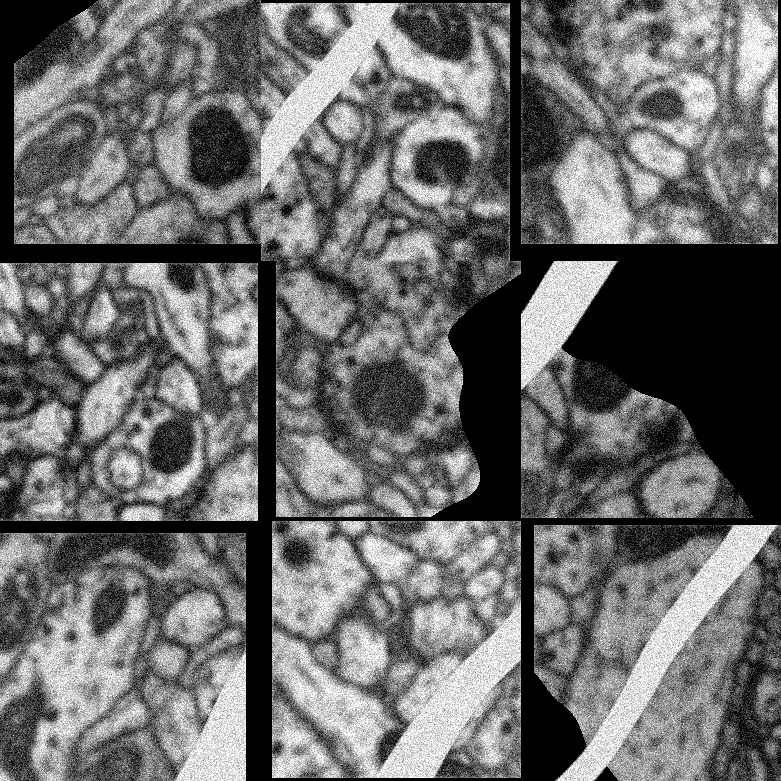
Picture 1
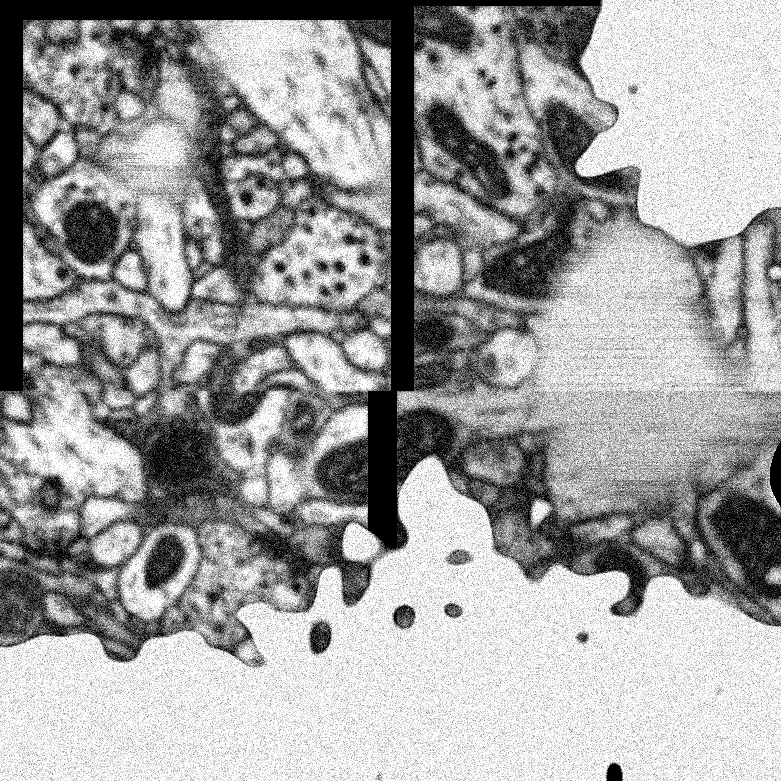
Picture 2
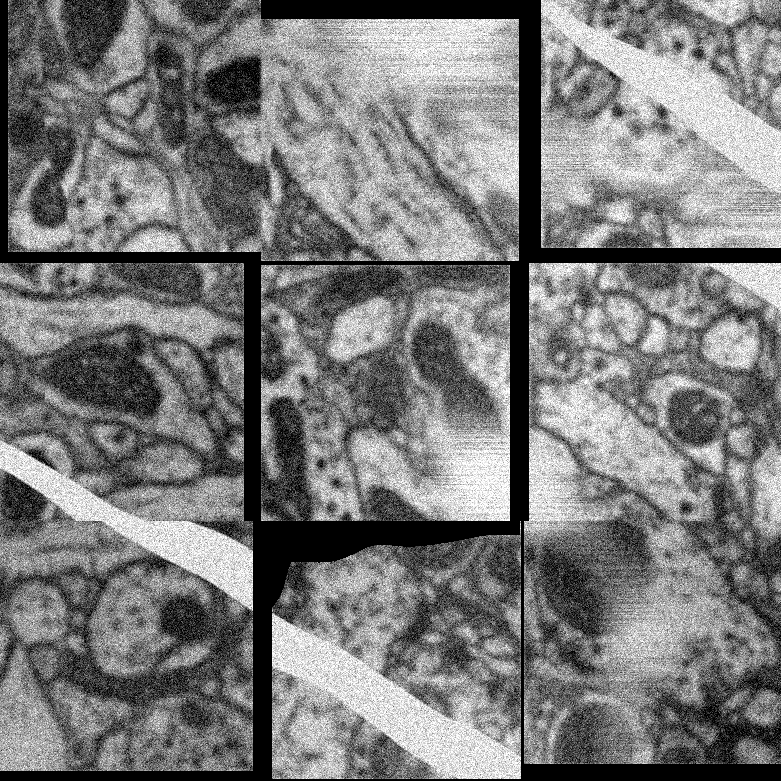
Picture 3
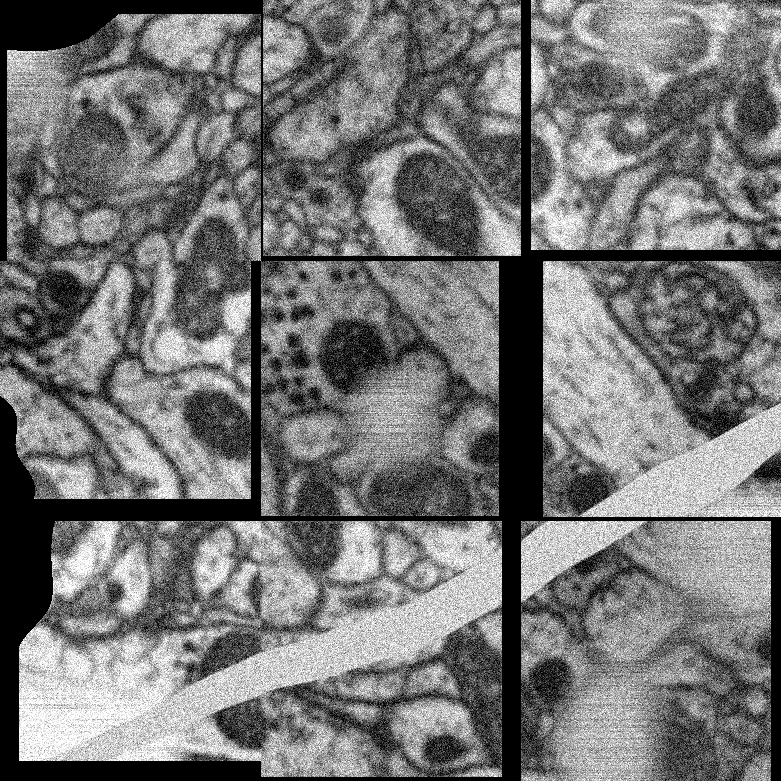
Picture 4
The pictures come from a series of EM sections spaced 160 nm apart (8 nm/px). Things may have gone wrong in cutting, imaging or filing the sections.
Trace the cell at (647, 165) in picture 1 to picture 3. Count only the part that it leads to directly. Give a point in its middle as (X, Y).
(765, 709)

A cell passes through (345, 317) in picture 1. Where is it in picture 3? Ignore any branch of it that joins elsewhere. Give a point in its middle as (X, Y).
(738, 470)

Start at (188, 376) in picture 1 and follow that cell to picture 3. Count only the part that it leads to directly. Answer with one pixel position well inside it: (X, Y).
(742, 439)

